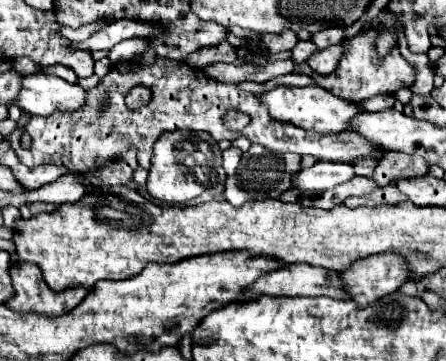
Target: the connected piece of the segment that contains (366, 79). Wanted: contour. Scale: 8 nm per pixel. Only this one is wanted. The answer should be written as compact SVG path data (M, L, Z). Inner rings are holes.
M371 27L367 31L357 33L351 39L345 39L343 41L345 53L341 55L337 69L331 75L311 73L317 81L317 85L333 91L335 95L341 95L345 101L363 101L363 99L371 99L375 95L383 95L383 93L391 95L403 87L411 87L415 81L417 69L403 59L403 55L399 53L399 45L391 47L385 57L379 57L375 39L377 39L377 35L381 35L381 31L383 31L383 27L379 27L379 29Z

